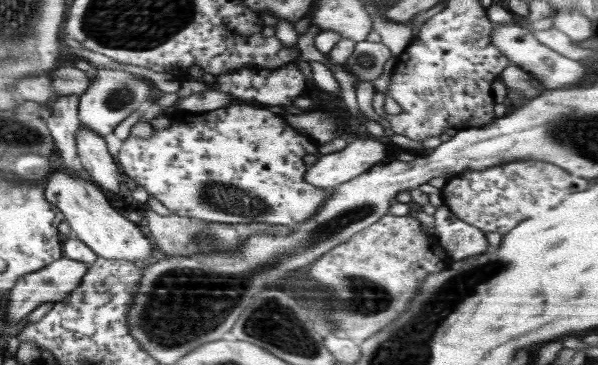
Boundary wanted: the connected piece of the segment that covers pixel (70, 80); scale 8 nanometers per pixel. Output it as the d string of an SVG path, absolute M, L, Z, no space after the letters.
M59 65L54 70L49 71L48 75L50 76L52 89L59 96L73 94L80 96L94 78L93 75L79 70L76 66L63 67Z

